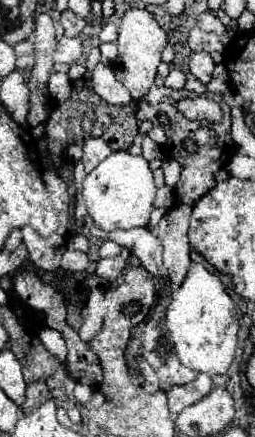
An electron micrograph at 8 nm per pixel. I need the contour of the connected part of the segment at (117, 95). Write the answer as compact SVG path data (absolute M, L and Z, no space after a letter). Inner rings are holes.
M102 62L92 72L92 86L94 86L94 92L112 106L132 104L130 92L114 78L112 68L102 64Z

